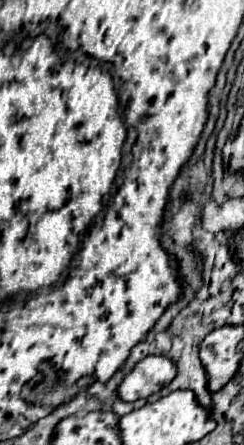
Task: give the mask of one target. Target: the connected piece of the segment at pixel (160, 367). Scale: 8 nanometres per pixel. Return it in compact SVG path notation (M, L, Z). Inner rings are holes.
M150 355L124 377L116 393L122 401L146 399L168 385L176 377L176 373L178 367L174 359L170 359L168 355Z

